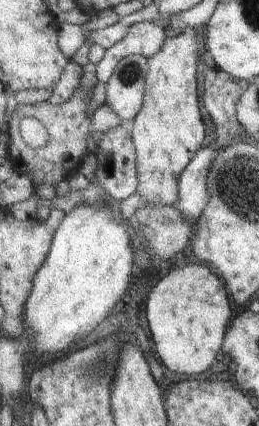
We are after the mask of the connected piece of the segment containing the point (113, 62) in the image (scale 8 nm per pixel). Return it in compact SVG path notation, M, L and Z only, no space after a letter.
M143 21L130 26L125 36L106 50L105 58L96 65L95 75L100 79L109 78L114 75L117 63L132 54L154 57L164 49L168 34L166 24Z

